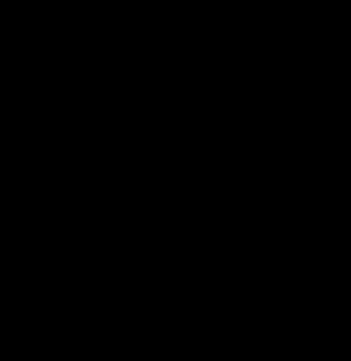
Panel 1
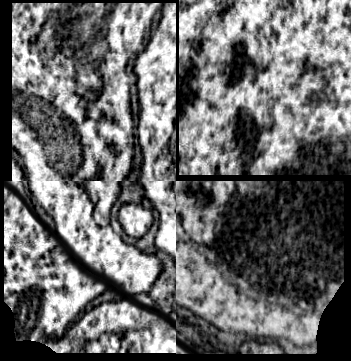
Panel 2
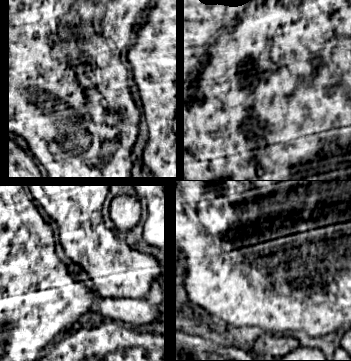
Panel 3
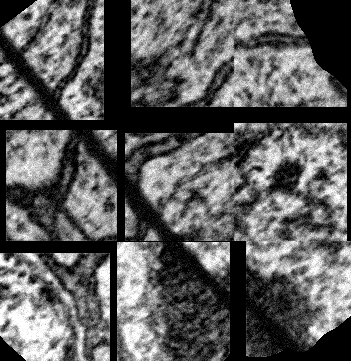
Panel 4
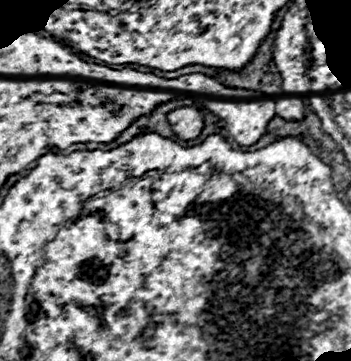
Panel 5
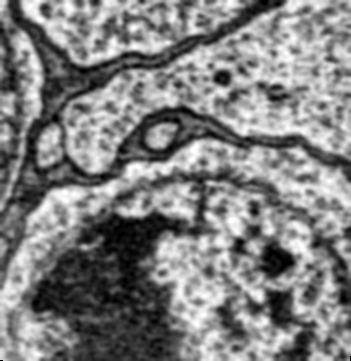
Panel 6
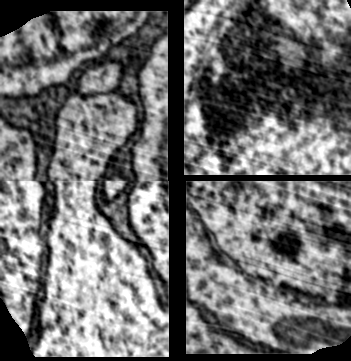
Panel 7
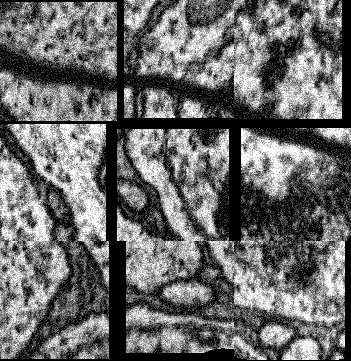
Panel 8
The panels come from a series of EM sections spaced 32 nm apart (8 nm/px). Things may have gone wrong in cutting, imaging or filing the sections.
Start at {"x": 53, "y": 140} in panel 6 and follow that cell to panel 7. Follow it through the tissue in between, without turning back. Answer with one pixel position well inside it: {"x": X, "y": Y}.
{"x": 100, "y": 77}

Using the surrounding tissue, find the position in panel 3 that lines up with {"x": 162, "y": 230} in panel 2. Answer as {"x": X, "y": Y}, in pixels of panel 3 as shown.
{"x": 150, "y": 226}

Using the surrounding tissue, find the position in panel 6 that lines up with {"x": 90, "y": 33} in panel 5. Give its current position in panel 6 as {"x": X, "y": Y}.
{"x": 224, "y": 2}

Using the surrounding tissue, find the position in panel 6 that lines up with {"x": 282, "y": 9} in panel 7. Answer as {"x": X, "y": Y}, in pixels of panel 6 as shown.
{"x": 48, "y": 324}

